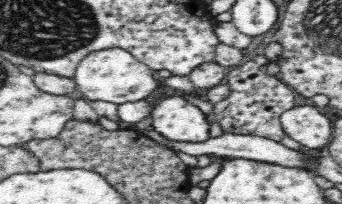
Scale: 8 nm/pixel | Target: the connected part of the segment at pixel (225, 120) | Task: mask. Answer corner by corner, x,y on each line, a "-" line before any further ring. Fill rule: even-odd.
252,54
244,64
228,69
224,82
229,86
229,95
215,102
212,112
224,133
259,136
300,151
301,144
284,134
280,123
283,112
295,107
295,94
279,76
267,74
269,63
265,55

